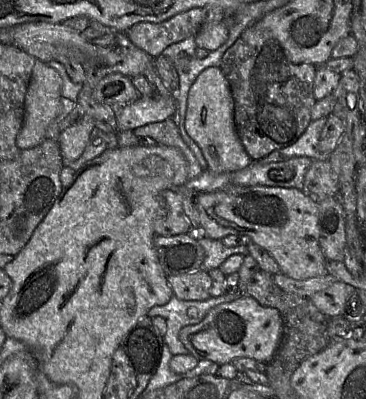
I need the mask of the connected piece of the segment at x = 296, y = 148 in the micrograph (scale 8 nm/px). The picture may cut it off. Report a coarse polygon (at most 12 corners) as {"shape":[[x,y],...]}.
{"shape":[[327,117],[311,121],[291,145],[258,160],[320,159],[318,143]]}

